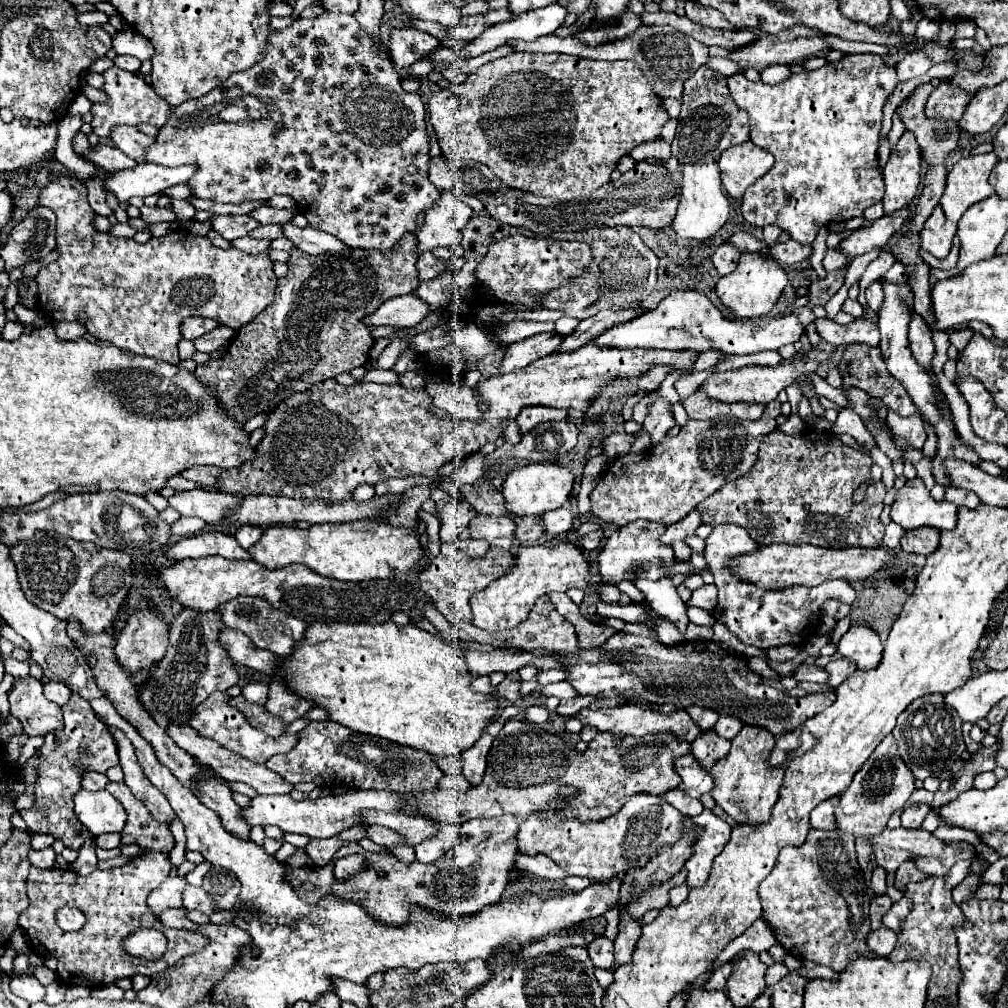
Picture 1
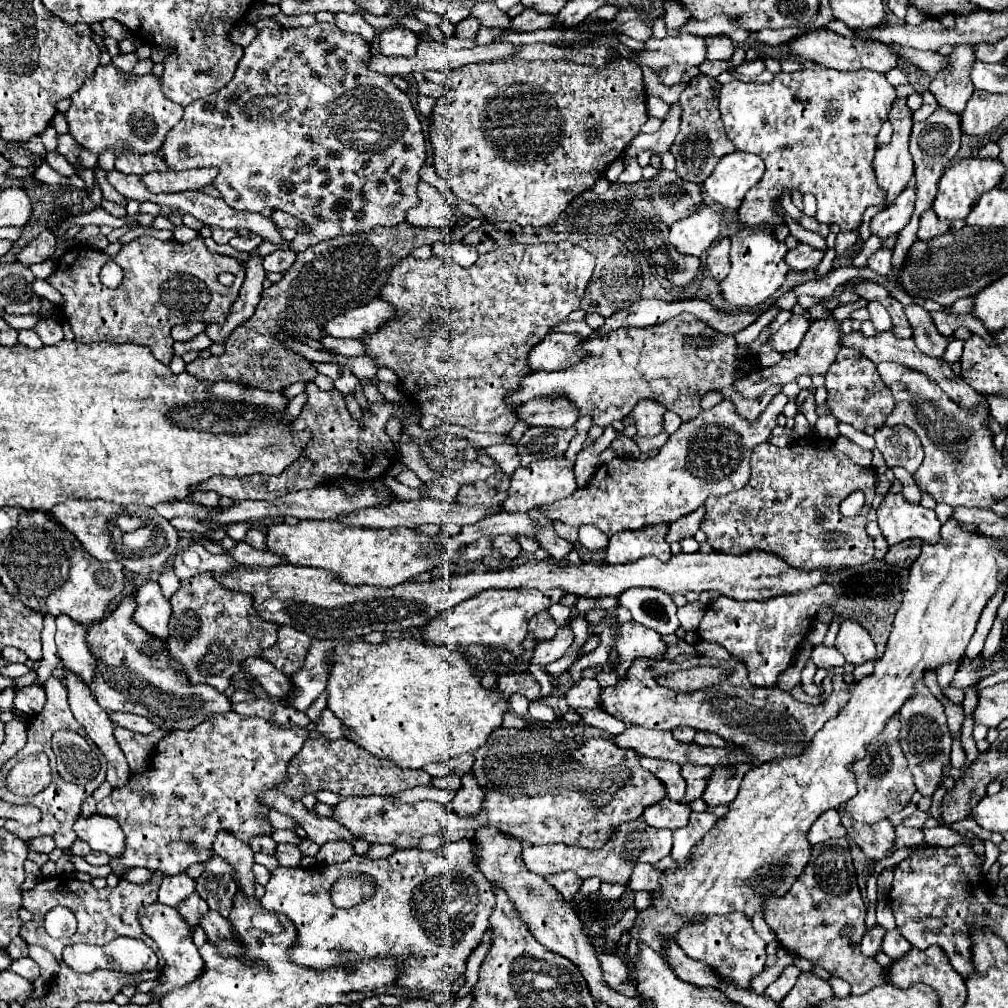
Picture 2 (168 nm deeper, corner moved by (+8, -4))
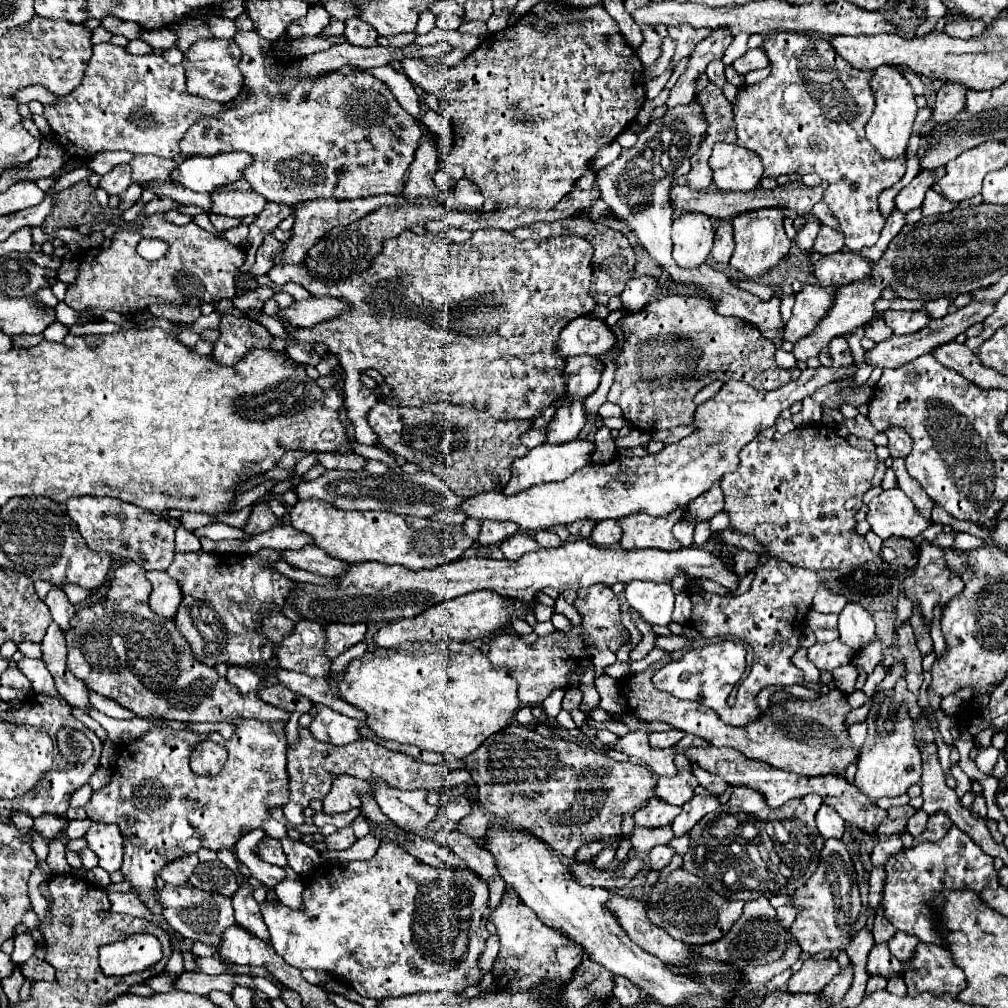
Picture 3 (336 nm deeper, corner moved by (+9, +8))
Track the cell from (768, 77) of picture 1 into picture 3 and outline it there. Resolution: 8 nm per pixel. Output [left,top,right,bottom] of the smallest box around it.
[722,32,750,66]

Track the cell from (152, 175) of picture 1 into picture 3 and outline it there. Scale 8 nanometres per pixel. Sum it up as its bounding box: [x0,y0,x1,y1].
[172,152,254,192]

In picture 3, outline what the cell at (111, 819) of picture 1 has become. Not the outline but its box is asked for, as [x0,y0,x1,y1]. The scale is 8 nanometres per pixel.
[86,822,122,872]

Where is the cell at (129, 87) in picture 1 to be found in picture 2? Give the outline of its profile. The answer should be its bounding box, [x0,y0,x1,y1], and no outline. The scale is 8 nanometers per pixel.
[65,64,183,154]

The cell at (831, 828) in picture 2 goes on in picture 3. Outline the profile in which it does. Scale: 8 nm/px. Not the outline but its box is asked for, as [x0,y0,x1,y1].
[816,804,844,838]

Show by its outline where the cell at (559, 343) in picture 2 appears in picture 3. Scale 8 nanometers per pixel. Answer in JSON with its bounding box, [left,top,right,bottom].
[558,316,616,358]

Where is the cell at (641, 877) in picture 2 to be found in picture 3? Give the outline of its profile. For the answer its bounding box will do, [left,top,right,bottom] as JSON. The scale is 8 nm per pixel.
[648,846,674,870]

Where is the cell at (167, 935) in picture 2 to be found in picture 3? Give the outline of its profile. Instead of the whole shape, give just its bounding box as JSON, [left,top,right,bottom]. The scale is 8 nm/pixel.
[84,720,290,914]

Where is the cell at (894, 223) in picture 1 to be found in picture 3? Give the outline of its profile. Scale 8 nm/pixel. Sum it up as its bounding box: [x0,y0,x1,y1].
[896,168,946,212]

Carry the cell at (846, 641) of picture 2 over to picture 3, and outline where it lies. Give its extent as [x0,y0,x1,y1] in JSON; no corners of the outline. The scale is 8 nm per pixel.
[838,602,876,650]

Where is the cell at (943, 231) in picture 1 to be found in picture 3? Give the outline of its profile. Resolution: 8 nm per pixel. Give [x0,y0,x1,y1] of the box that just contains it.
[922,188,956,216]

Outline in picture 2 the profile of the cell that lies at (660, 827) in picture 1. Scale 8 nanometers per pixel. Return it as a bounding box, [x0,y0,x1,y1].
[521,818,673,886]

